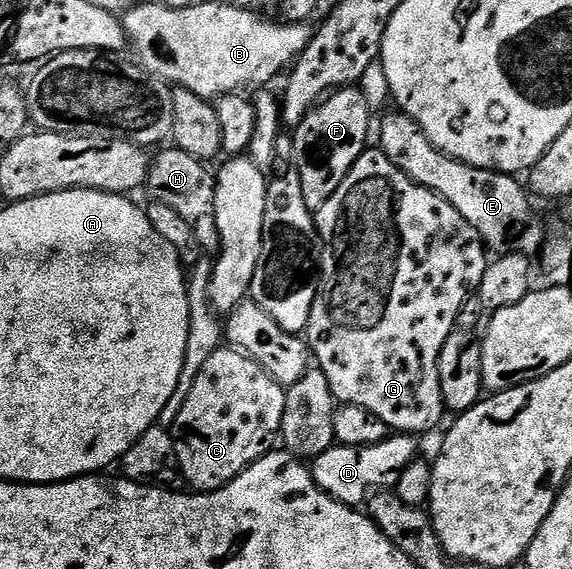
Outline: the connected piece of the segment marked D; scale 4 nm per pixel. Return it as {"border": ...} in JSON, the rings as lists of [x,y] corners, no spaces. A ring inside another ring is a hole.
{"border":[[[392,434],[387,440],[378,440],[374,444],[336,444],[311,461],[312,480],[328,496],[343,504],[363,505],[373,490],[395,485],[401,470],[417,459],[416,440],[412,434]]]}

